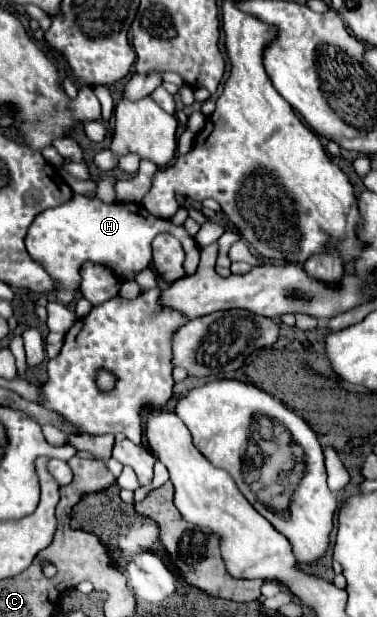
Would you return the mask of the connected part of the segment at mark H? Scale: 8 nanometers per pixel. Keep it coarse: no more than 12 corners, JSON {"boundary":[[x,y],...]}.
{"boundary":[[74,193],[42,211],[26,249],[68,305],[86,261],[132,281],[152,241],[182,241],[184,271],[200,251],[184,227],[138,203]]}

